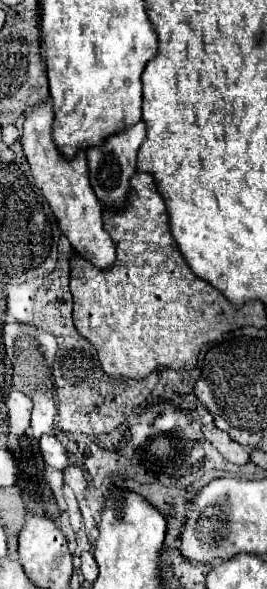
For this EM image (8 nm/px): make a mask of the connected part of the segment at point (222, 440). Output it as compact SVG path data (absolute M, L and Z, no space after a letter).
M214 424L202 426L202 432L206 436L208 442L212 442L216 446L216 450L232 464L246 464L250 460L250 454L244 446L240 446L238 442L234 442L226 432L218 430Z

